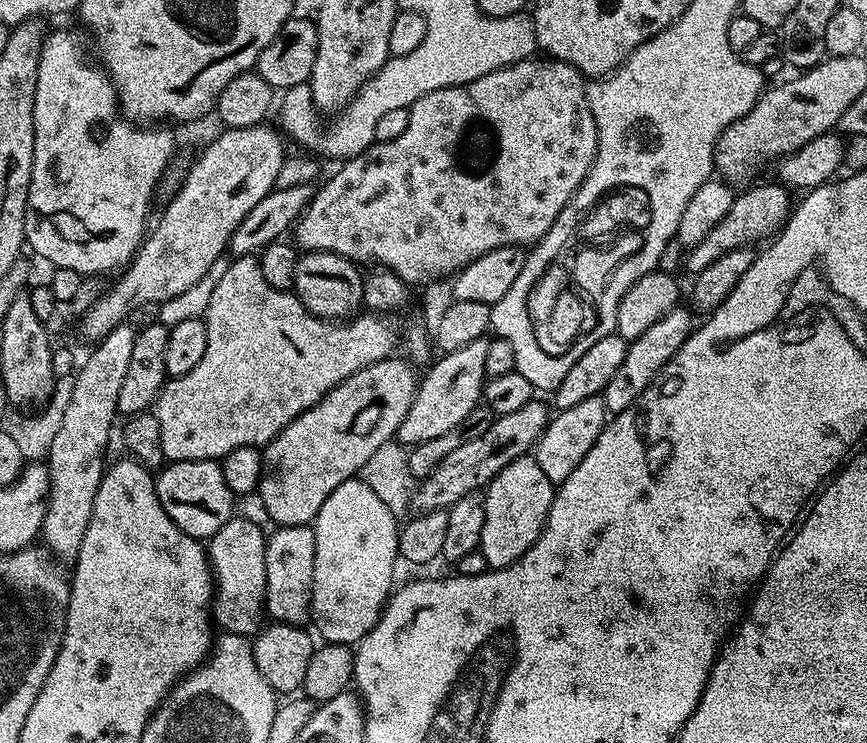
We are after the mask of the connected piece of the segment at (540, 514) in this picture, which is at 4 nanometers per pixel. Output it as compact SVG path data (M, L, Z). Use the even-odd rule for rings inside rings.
M535 455L519 456L483 489L485 500L485 522L482 525L479 551L482 558L486 558L489 569L505 568L530 546L542 534L546 518L550 514L554 485L546 474L542 474L542 466L538 466Z

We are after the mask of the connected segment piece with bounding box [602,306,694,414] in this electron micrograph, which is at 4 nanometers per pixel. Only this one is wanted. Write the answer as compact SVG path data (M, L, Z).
M677 306L674 310L670 310L662 318L658 318L658 322L654 322L654 326L650 326L650 330L646 330L641 337L630 341L622 366L618 366L614 378L606 382L602 393L604 405L607 406L609 413L625 412L652 385L658 373L666 366L666 362L670 362L670 358L678 354L678 350L694 330L693 313L685 308Z

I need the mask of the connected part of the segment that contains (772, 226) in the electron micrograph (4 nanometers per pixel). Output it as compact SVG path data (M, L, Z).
M756 182L745 187L730 206L730 214L726 214L722 222L718 222L718 226L714 226L714 230L710 230L706 238L702 238L702 242L698 242L694 248L687 249L689 273L695 274L706 270L706 266L710 266L714 258L722 258L722 254L730 254L730 250L756 246L759 240L767 241L775 237L776 233L784 227L790 215L789 189L779 182L760 183Z

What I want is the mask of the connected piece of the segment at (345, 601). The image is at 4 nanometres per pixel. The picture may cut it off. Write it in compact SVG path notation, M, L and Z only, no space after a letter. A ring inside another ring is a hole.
M353 478L342 482L318 510L314 521L316 534L316 553L314 554L314 586L312 587L312 619L320 631L320 640L330 644L355 646L362 637L380 621L388 597L394 591L392 575L398 565L400 551L400 533L397 513L390 511L386 502L370 490L363 479Z

